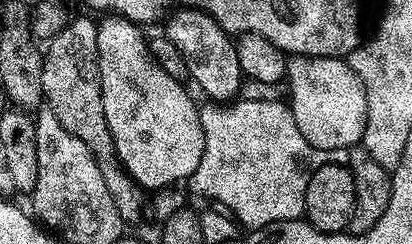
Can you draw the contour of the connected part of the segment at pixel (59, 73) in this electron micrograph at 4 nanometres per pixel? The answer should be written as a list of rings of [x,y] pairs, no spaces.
[[[74,17],[43,50],[43,92],[48,105],[56,111],[65,128],[87,148],[109,146],[112,138],[107,128],[107,116],[103,116],[101,73],[97,55],[98,23],[89,18]]]

